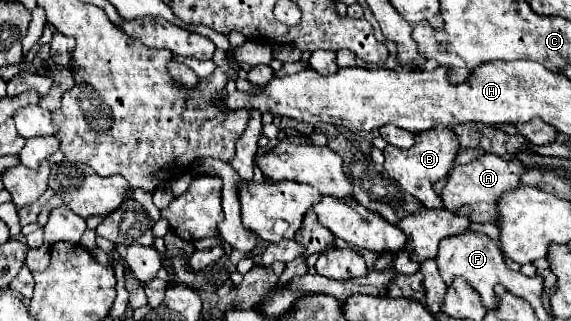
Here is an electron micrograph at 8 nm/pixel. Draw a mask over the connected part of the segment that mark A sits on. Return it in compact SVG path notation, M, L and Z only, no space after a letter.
M483 154L475 162L469 162L469 166L455 166L449 174L449 180L445 184L445 190L441 194L443 204L451 212L459 212L461 206L471 206L473 208L473 222L479 224L497 224L499 212L497 212L497 202L505 192L511 192L519 188L521 184L521 174L525 172L525 166L517 160L505 160L495 154Z

